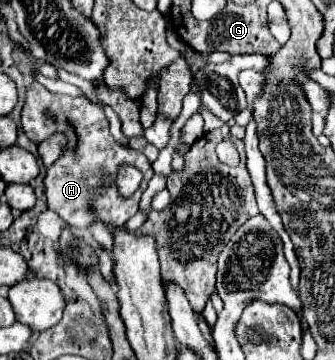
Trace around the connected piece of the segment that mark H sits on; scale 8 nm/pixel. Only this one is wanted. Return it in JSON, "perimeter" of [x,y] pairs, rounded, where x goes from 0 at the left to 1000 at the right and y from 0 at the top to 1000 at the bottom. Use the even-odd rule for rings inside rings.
{"perimeter":[[[96,228],[78,244],[78,283],[66,300],[66,361],[72,372],[119,400],[137,383],[149,383],[167,367],[185,367],[197,378],[197,411],[185,433],[143,467],[131,511],[137,511],[137,544],[143,544],[143,578],[161,583],[209,633],[251,639],[281,617],[281,594],[322,628],[346,633],[364,628],[382,606],[394,606],[412,589],[412,561],[445,500],[460,486],[454,458],[436,444],[430,428],[412,417],[376,411],[352,400],[322,356],[322,333],[281,283],[269,283],[257,267],[185,267],[137,256],[137,244],[113,228]],[[358,461],[400,461],[412,467],[430,494],[412,533],[370,550],[352,539],[346,483]]]}

